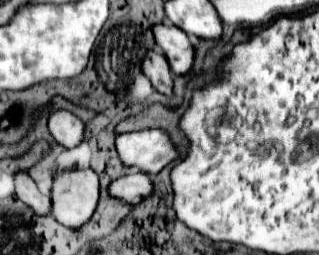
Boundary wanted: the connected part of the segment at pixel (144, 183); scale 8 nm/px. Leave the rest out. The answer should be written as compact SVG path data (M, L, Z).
M130 170L126 176L110 184L110 194L130 204L140 204L142 200L152 196L152 176L140 170Z

